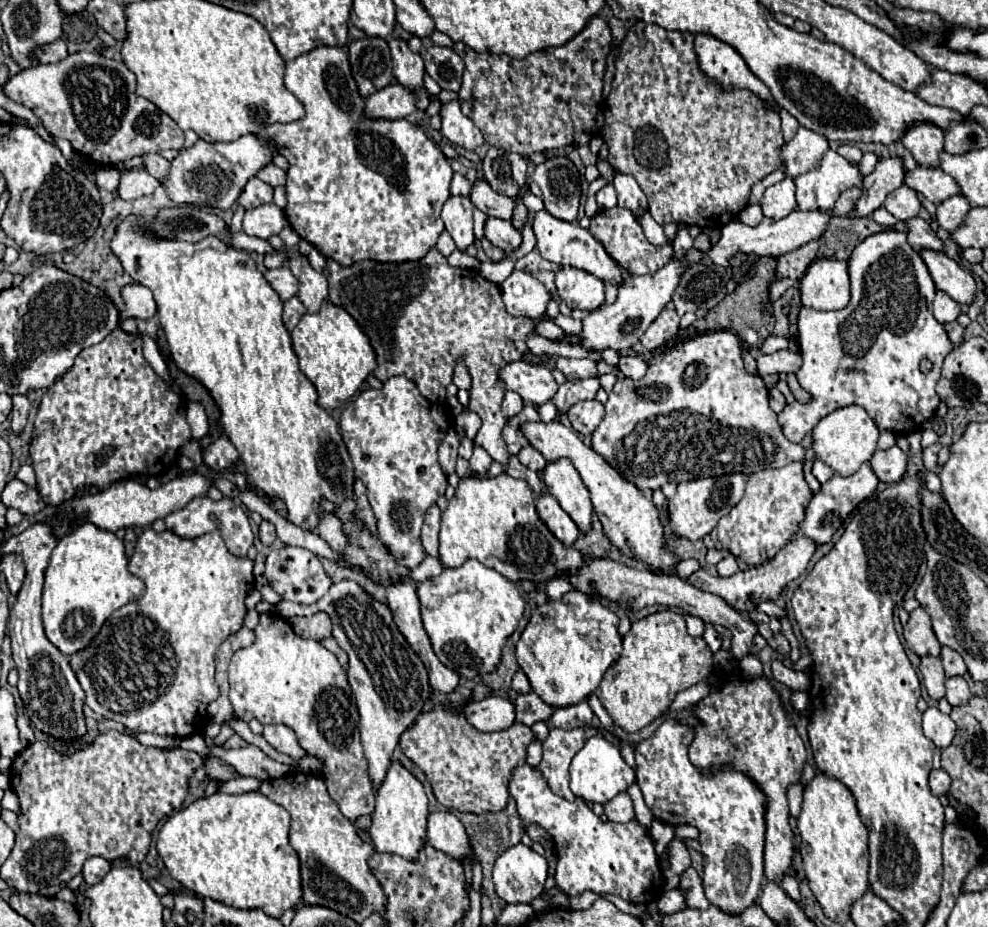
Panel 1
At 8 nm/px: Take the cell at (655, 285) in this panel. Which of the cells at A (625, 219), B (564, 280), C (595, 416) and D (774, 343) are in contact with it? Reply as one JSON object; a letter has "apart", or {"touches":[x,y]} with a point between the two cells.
{"A":{"touches":[651,273]},"B":{"touches":[596,308]},"C":"apart","D":"apart"}

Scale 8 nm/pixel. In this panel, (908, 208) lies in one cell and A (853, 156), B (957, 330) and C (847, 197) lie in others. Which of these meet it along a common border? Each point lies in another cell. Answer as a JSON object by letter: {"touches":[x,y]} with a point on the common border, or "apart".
{"A":"apart","B":"apart","C":"apart"}

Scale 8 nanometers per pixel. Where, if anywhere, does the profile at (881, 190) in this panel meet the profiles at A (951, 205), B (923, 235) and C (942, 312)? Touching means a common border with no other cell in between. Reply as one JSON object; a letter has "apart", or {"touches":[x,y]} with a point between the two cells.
{"A":"apart","B":"apart","C":"apart"}

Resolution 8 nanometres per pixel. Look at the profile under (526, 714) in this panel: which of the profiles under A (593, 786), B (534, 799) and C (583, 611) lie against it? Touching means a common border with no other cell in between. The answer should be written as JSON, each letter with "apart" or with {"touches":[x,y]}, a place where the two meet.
{"A":"apart","B":"apart","C":{"touches":[542,699]}}

